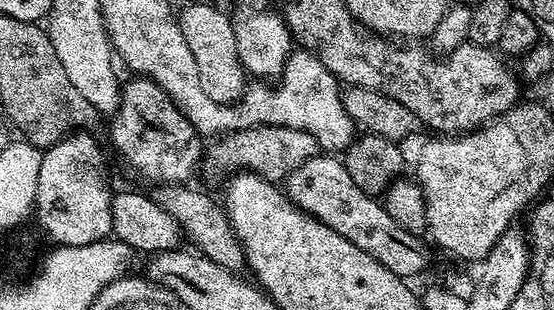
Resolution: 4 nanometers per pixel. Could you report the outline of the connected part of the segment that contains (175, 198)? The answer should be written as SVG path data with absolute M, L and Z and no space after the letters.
M162 184L155 189L158 191L153 191L152 197L164 212L168 212L171 222L180 227L185 241L187 238L191 242L189 245L197 253L220 264L225 270L241 271L246 266L246 254L230 227L230 219L226 217L225 209L219 203L217 206L208 195L201 194L198 190L189 190L190 188L186 184Z

